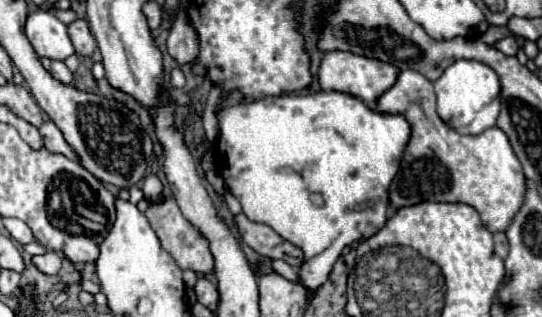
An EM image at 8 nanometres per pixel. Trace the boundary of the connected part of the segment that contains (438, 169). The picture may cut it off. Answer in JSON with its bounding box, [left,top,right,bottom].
[372,69,526,233]

